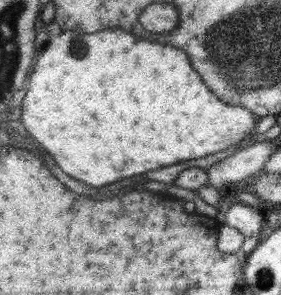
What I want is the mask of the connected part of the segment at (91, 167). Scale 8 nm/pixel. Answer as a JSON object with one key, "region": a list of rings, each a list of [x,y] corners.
{"region":[[[105,29],[99,33],[79,33],[79,31],[62,31],[61,35],[57,35],[44,44],[37,57],[35,66],[32,67],[29,75],[29,85],[25,101],[22,102],[22,113],[20,120],[25,129],[31,133],[31,137],[51,153],[51,157],[55,159],[55,163],[73,179],[83,181],[91,187],[103,187],[103,185],[111,185],[117,183],[121,179],[133,177],[133,175],[141,175],[145,171],[153,171],[153,169],[161,169],[161,167],[169,167],[175,163],[183,163],[189,159],[199,159],[199,157],[207,157],[213,153],[219,153],[223,149],[229,149],[232,145],[237,145],[242,139],[254,133],[258,118],[248,109],[237,105],[225,105],[223,101],[219,101],[213,93],[209,93],[209,87],[199,79],[199,75],[193,71],[189,57],[185,51],[175,49],[171,45],[159,45],[159,43],[151,43],[145,39],[137,39],[135,35],[123,31],[123,29]]]}

